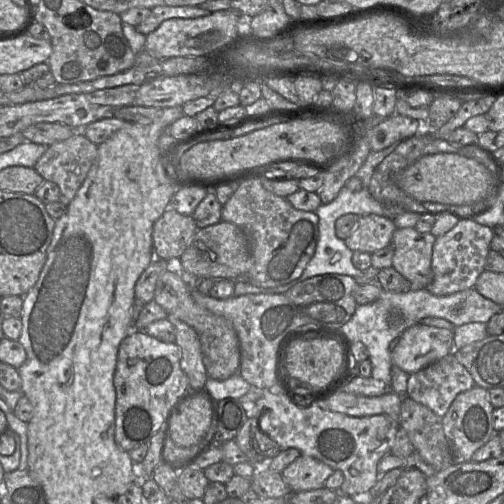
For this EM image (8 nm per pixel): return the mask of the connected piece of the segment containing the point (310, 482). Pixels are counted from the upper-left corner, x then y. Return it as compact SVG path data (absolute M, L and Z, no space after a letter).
M301 454L281 472L281 475L293 492L300 492L325 487L325 481L333 471L324 462Z

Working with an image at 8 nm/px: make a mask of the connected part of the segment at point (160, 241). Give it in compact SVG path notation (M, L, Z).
M167 208L153 225L153 248L163 259L177 259L188 247L197 229L192 216Z

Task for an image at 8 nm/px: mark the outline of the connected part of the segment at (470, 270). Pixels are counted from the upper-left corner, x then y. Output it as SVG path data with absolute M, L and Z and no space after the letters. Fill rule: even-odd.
M472 219L458 220L453 228L436 237L431 258L433 279L426 289L433 295L445 296L474 288L477 278L484 271L492 237L492 228Z

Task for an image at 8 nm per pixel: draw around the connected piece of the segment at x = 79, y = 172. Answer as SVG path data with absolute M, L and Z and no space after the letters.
M82 131L68 139L49 145L39 158L34 169L45 179L56 183L61 191L60 202L68 205L84 182L91 166L98 155L98 145L91 142Z

